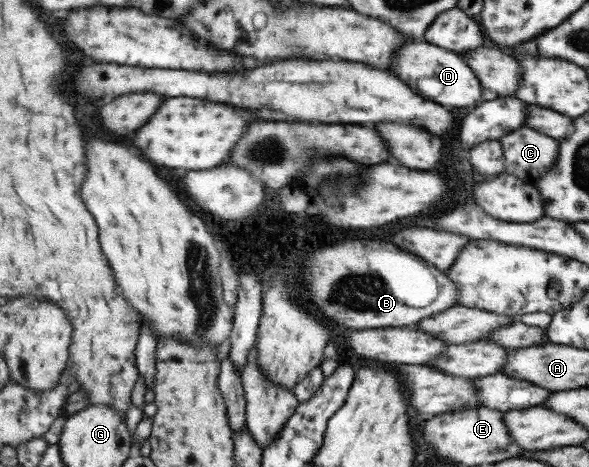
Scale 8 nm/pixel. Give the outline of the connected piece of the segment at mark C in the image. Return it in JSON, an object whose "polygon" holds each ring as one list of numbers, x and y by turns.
{"polygon":[[527,125,508,132,501,142,506,171,530,185,536,186,560,156,560,141]]}

